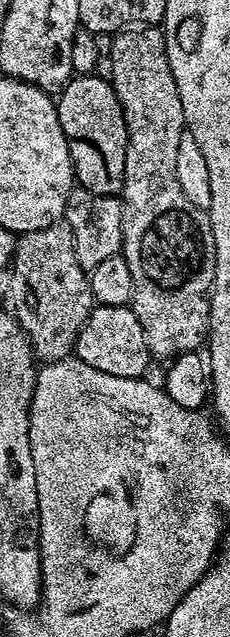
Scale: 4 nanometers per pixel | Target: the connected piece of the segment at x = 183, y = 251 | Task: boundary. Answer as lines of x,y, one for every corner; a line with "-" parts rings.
144,25
142,27
128,27
111,37
111,73
109,80
117,99
121,103
121,111
125,119
127,128
127,150
125,151
125,175
123,176
123,188
121,190
121,200
123,203
123,247
122,254
125,263
129,263
129,275
133,275
133,295
131,296
129,307
137,315
137,323
141,323
141,331
145,331
145,343
149,347
152,358
156,362
170,362
182,353
194,353
204,344
207,336
207,316
211,306
211,279
213,276
213,257
209,252
209,229
205,224
201,211
185,199
185,191
181,191
181,183
177,183
177,146
181,144
181,135
185,132
183,123
183,112
181,111
181,95
177,95
177,83
173,79
173,71
169,67
169,59
165,51
165,39
162,28
154,25

